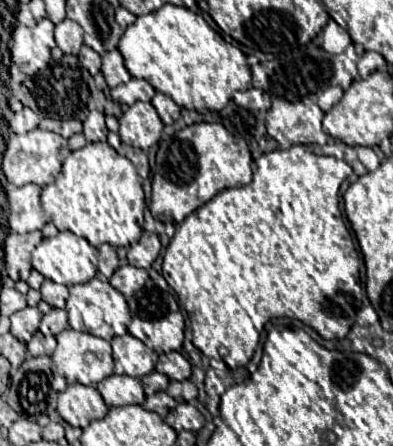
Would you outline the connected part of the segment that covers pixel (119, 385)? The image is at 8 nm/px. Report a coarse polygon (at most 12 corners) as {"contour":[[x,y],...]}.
{"contour":[[109,375],[97,389],[109,407],[143,405],[141,381]]}

